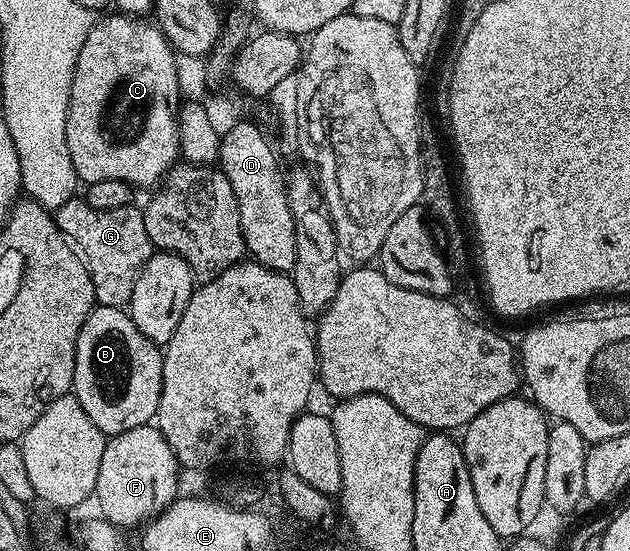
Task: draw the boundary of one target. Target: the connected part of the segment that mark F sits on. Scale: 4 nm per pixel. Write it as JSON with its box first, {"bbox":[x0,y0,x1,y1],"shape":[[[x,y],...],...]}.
{"bbox":[93,424,180,530],"shape":[[[143,424],[111,437],[104,446],[93,492],[101,517],[121,530],[139,527],[178,498],[180,467],[165,436],[155,425]]]}

